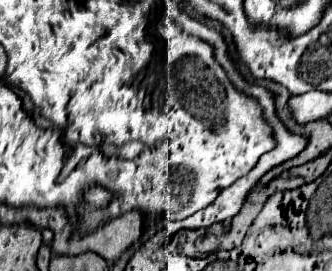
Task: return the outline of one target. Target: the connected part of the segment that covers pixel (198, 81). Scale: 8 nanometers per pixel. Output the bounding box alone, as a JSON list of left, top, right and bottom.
[152,20,274,220]

